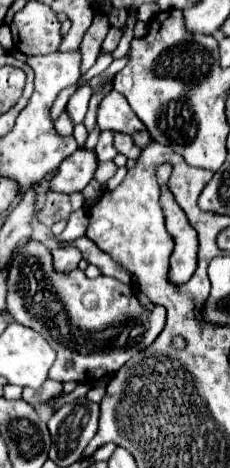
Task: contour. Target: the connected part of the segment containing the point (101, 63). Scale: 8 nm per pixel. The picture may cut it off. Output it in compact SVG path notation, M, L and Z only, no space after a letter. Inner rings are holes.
M100 55L100 57L96 59L96 63L94 63L94 65L92 65L92 67L90 67L82 77L80 77L78 87L82 87L82 85L84 85L84 83L88 83L92 77L96 77L98 73L102 73L110 63L112 63L112 55Z

